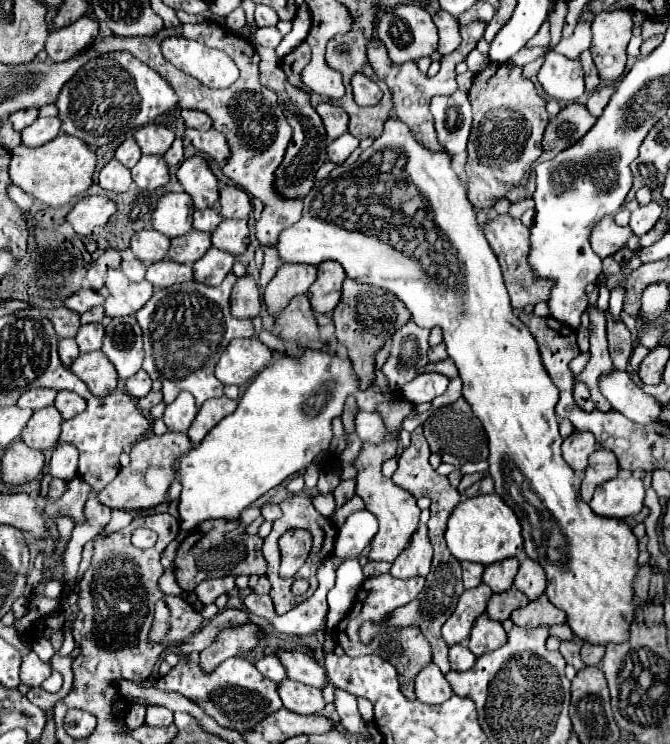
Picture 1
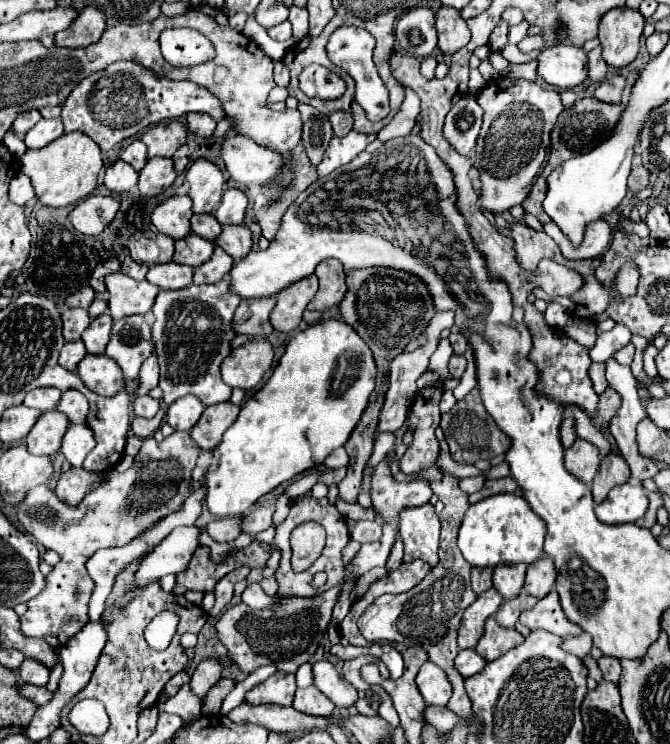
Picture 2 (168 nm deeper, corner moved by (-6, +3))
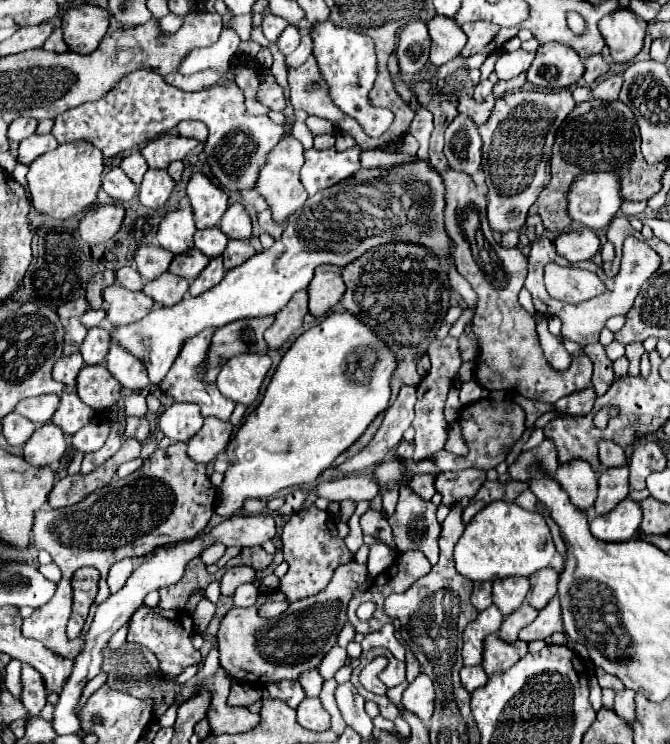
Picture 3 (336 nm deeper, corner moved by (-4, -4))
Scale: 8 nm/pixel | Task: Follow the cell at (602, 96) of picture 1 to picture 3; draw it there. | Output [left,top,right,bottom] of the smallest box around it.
[592,74,622,100]

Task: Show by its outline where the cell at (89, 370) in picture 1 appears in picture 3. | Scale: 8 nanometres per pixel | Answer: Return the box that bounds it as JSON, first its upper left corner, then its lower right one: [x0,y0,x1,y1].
[78,364,122,412]

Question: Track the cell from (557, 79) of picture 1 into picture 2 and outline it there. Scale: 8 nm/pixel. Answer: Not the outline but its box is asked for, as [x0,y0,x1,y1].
[538,43,586,89]

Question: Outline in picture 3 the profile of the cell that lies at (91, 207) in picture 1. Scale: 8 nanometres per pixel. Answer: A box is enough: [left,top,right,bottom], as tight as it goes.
[80,206,124,244]

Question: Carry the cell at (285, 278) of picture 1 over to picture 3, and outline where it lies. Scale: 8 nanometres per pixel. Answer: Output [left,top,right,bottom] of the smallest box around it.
[264,290,308,350]

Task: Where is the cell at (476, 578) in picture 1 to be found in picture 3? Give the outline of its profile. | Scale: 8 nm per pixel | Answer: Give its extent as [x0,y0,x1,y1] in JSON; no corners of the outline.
[472,582,492,612]

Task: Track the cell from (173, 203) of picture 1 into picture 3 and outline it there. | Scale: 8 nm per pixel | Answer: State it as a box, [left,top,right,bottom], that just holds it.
[158,208,196,254]

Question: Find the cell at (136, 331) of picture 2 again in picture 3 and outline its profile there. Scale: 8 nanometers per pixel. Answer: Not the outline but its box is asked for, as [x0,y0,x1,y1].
[106,342,150,392]

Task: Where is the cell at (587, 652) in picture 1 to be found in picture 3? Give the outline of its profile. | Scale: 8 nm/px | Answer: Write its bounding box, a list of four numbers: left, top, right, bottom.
[614,690,636,728]

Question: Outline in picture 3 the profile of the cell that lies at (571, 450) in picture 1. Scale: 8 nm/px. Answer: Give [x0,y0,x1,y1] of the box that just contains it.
[554,460,598,510]

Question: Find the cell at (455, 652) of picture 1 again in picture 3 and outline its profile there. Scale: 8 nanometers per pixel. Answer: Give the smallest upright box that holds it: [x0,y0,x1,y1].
[460,666,488,692]

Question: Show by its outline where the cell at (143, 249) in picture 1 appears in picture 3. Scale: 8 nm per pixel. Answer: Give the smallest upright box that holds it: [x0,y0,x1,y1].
[134,246,174,282]

